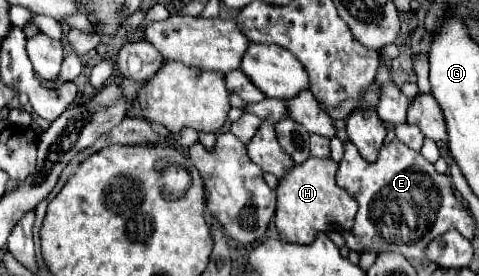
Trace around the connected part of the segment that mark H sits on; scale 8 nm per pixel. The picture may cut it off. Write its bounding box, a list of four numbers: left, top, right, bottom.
[275,158,357,244]

